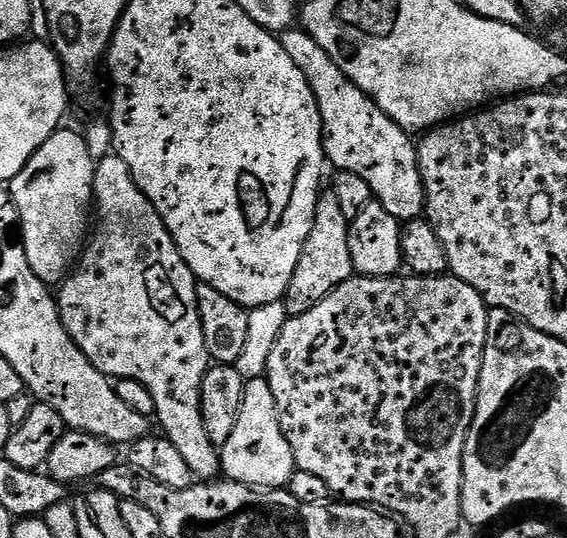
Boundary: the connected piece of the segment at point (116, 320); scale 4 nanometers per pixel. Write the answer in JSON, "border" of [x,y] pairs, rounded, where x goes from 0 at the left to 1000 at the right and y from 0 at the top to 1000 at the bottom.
{"border":[[[192,288],[169,303],[164,353],[168,355],[164,429],[159,433],[129,504],[111,522],[101,543],[108,599],[115,606],[122,628],[129,628],[129,636],[143,651],[143,658],[150,658],[150,665],[157,665],[157,673],[164,673],[164,680],[171,680],[171,688],[180,699],[201,703],[203,706],[249,710],[249,717],[256,717],[256,725],[263,725],[263,732],[270,732],[272,779],[277,788],[280,781],[282,792],[287,794],[282,796],[286,809],[293,810],[298,822],[305,822],[305,829],[312,829],[312,836],[326,851],[333,874],[340,874],[346,894],[377,894],[390,877],[390,840],[383,827],[369,822],[369,807],[362,807],[362,784],[354,770],[354,717],[358,716],[362,695],[374,682],[376,671],[362,651],[362,621],[354,613],[354,591],[347,576],[347,539],[344,537],[347,522],[340,502],[333,502],[326,480],[319,480],[319,472],[284,405],[284,398],[277,398],[277,390],[263,375],[263,368],[256,368],[256,361],[249,361],[249,353],[235,338],[235,323],[228,316],[228,309],[220,309],[220,301],[210,288]]]}

